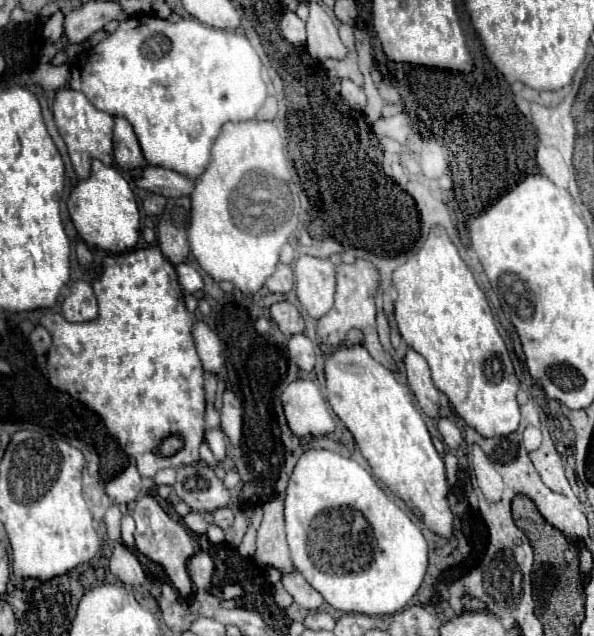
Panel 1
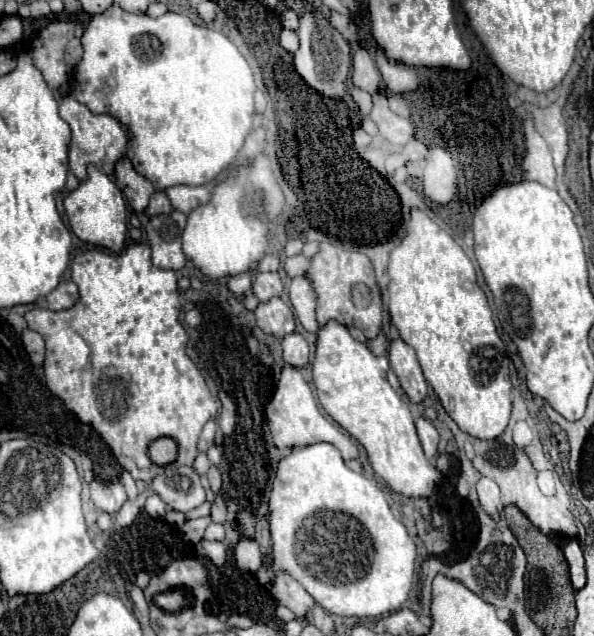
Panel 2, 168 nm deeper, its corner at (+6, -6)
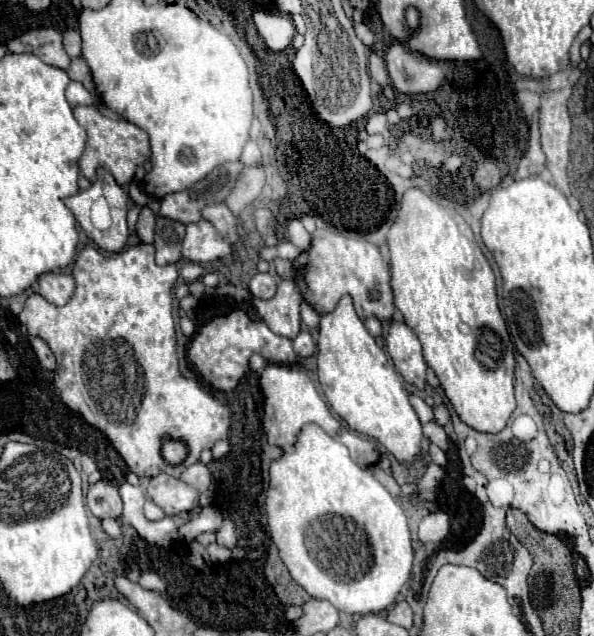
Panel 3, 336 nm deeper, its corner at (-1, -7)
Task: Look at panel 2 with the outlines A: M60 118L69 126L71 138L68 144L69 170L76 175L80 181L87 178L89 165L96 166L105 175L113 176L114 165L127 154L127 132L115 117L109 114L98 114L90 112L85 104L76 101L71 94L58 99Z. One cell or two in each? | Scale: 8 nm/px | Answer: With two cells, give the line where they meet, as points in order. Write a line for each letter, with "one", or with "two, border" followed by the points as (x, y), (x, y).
A: one

